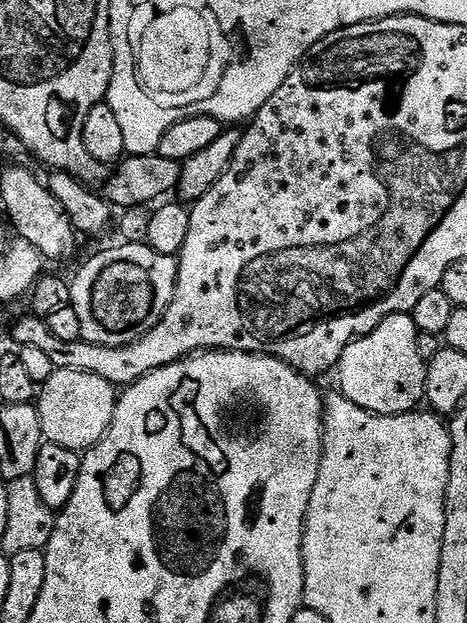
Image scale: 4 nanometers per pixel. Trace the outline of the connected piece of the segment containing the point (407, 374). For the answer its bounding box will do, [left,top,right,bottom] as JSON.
[337,312,427,416]

